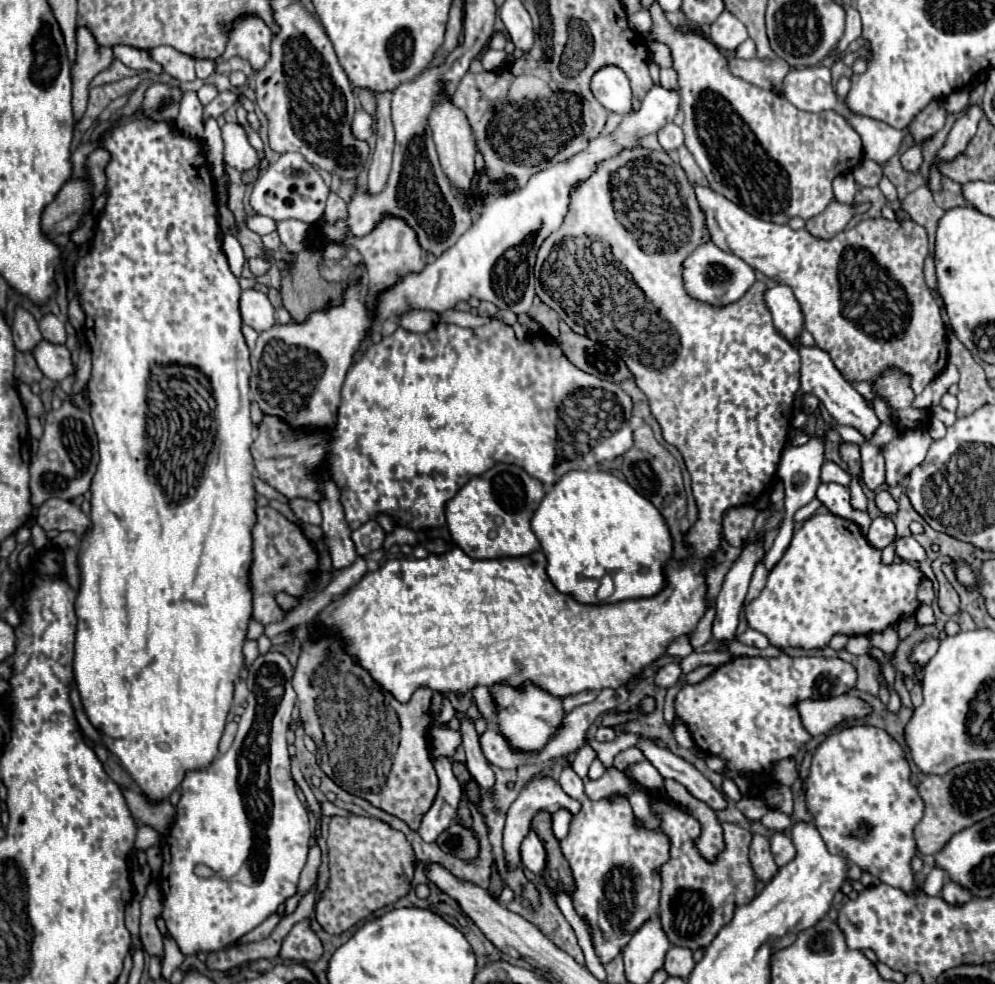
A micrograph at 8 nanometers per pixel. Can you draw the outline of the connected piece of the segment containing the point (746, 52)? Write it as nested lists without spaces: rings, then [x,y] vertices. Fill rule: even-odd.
[[[746,39],[738,49],[736,49],[736,57],[740,59],[752,59],[756,57],[756,45],[752,39]]]

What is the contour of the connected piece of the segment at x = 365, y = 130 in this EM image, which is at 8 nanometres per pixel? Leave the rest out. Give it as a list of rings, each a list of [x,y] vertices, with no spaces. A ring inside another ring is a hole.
[[[358,111],[352,119],[352,135],[356,139],[368,139],[374,133],[372,123],[374,123],[374,119],[366,111]]]

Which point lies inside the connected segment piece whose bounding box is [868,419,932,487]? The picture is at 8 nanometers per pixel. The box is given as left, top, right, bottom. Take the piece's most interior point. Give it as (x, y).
(903, 449)

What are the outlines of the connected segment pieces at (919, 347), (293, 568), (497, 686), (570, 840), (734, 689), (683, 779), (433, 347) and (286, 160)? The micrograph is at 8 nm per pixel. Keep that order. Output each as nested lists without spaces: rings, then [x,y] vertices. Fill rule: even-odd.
[[[694,185],[696,189],[696,195],[698,195],[698,203],[700,207],[706,211],[706,221],[708,221],[708,227],[710,227],[710,237],[712,237],[712,243],[716,243],[722,251],[728,251],[728,253],[734,253],[738,255],[740,259],[744,259],[750,267],[762,271],[764,275],[768,275],[770,279],[774,279],[776,283],[782,283],[782,285],[788,285],[792,287],[800,307],[802,307],[802,313],[804,313],[804,323],[806,323],[806,331],[812,333],[812,337],[816,339],[816,345],[826,351],[834,363],[834,367],[840,371],[840,375],[848,381],[848,383],[856,383],[856,381],[866,381],[868,385],[874,385],[876,379],[886,373],[888,369],[898,369],[900,373],[908,375],[910,377],[910,389],[914,391],[914,395],[920,395],[924,391],[924,387],[936,379],[944,369],[946,369],[946,363],[948,363],[948,339],[946,339],[946,327],[944,327],[944,321],[942,321],[942,315],[940,315],[940,309],[924,281],[924,259],[928,255],[928,235],[926,235],[926,229],[918,223],[914,223],[912,219],[894,219],[894,221],[888,221],[884,217],[878,217],[878,219],[864,219],[860,221],[856,227],[852,229],[844,229],[842,233],[834,235],[832,239],[816,239],[812,237],[806,229],[800,229],[800,231],[794,231],[790,229],[788,225],[778,225],[778,223],[768,223],[768,221],[762,221],[750,213],[746,213],[742,207],[730,203],[726,197],[718,195],[716,191],[712,191],[710,187],[700,187],[700,185]]]
[[[260,507],[258,523],[252,531],[254,535],[254,563],[250,569],[250,583],[254,591],[254,613],[252,617],[262,625],[282,621],[286,615],[276,605],[276,593],[286,591],[290,595],[302,595],[304,589],[312,583],[314,573],[318,571],[318,555],[304,533],[280,515],[272,507]]]
[[[524,681],[520,687],[512,687],[508,683],[494,683],[490,691],[496,709],[492,721],[498,727],[498,733],[506,739],[506,743],[518,753],[542,751],[548,745],[550,737],[562,727],[562,721],[568,715],[562,707],[560,697],[544,691],[532,681]]]
[[[570,765],[564,767],[558,781],[564,792],[582,803],[580,811],[570,819],[568,835],[560,841],[578,887],[578,891],[574,891],[574,909],[580,917],[590,921],[596,955],[600,963],[608,963],[630,941],[630,935],[656,913],[662,887],[660,867],[670,857],[670,839],[662,831],[636,825],[626,797],[588,799],[582,779]]]
[[[734,657],[726,665],[718,667],[710,677],[698,685],[686,685],[678,691],[676,697],[676,715],[682,715],[682,721],[688,725],[690,735],[706,755],[714,755],[726,761],[724,777],[732,779],[742,797],[760,797],[768,785],[774,783],[772,769],[778,761],[794,757],[812,735],[804,729],[796,705],[804,699],[830,699],[842,693],[848,693],[856,683],[856,669],[842,659],[826,657]]]
[[[640,737],[636,747],[642,751],[642,755],[646,757],[646,761],[650,761],[656,771],[664,777],[664,779],[674,779],[680,785],[684,785],[696,799],[704,801],[706,805],[710,805],[714,811],[724,809],[726,807],[726,799],[714,789],[714,785],[688,761],[684,761],[682,757],[674,755],[670,749],[656,745],[652,739],[648,737]]]
[[[490,321],[490,323],[476,327],[476,329],[464,329],[458,325],[438,323],[434,329],[430,329],[428,333],[422,333],[422,335],[410,333],[402,327],[398,327],[396,333],[384,337],[380,343],[372,343],[366,349],[366,353],[350,367],[348,377],[346,377],[344,387],[342,387],[342,403],[338,409],[338,421],[336,421],[334,433],[296,433],[296,431],[290,431],[290,427],[286,427],[286,423],[282,423],[280,419],[264,415],[262,425],[258,429],[258,437],[252,445],[252,455],[256,461],[256,471],[260,473],[260,479],[268,481],[272,487],[276,487],[288,499],[306,497],[306,499],[318,501],[320,499],[320,485],[318,485],[316,477],[312,475],[312,471],[316,467],[328,465],[326,475],[332,477],[340,487],[342,505],[344,505],[344,513],[346,513],[346,521],[348,521],[350,529],[360,527],[368,519],[374,519],[378,513],[388,513],[392,519],[400,521],[402,525],[414,527],[414,531],[424,531],[424,529],[432,529],[432,527],[442,527],[446,523],[446,517],[444,517],[446,499],[452,499],[458,493],[458,487],[462,487],[462,483],[468,481],[468,475],[482,475],[484,471],[494,467],[494,463],[514,463],[514,465],[522,467],[528,475],[538,479],[542,485],[552,487],[570,469],[584,469],[586,471],[594,463],[612,461],[618,455],[624,455],[634,445],[634,435],[632,435],[632,429],[628,423],[630,413],[632,413],[632,401],[628,399],[628,395],[624,395],[624,391],[618,385],[614,385],[610,381],[602,381],[590,373],[580,371],[574,363],[570,363],[566,359],[566,355],[558,347],[556,339],[552,339],[548,335],[530,335],[526,341],[518,341],[514,335],[514,329],[502,321]]]
[[[284,153],[276,163],[272,163],[254,183],[250,203],[256,213],[268,215],[274,221],[298,219],[308,225],[314,225],[324,213],[330,187],[322,181],[318,171],[298,153]]]

